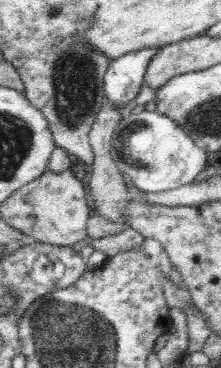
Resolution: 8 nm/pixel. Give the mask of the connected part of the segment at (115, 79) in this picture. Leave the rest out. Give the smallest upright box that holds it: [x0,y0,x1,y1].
[103,47,160,109]

